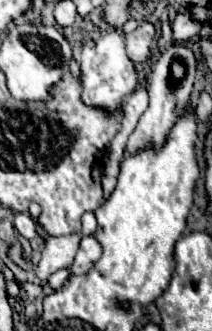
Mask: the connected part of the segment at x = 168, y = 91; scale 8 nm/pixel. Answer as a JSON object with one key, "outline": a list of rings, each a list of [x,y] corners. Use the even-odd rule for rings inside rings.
{"outline":[[[178,44],[178,46],[170,46],[162,52],[160,60],[152,68],[152,80],[148,86],[150,104],[148,104],[146,112],[140,116],[138,126],[130,134],[128,144],[126,144],[126,150],[130,154],[138,154],[140,150],[146,150],[146,148],[158,150],[166,144],[166,138],[170,136],[174,122],[178,122],[178,118],[186,112],[186,108],[190,104],[194,74],[196,74],[196,58],[188,46]]]}

